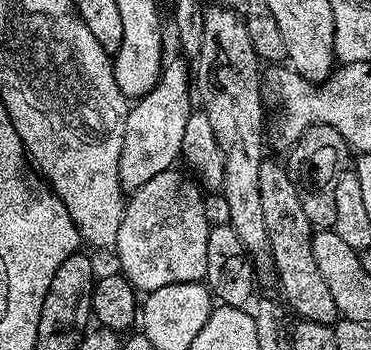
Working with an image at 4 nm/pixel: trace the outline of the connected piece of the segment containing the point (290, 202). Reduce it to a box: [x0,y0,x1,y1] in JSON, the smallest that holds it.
[259,156,339,326]

